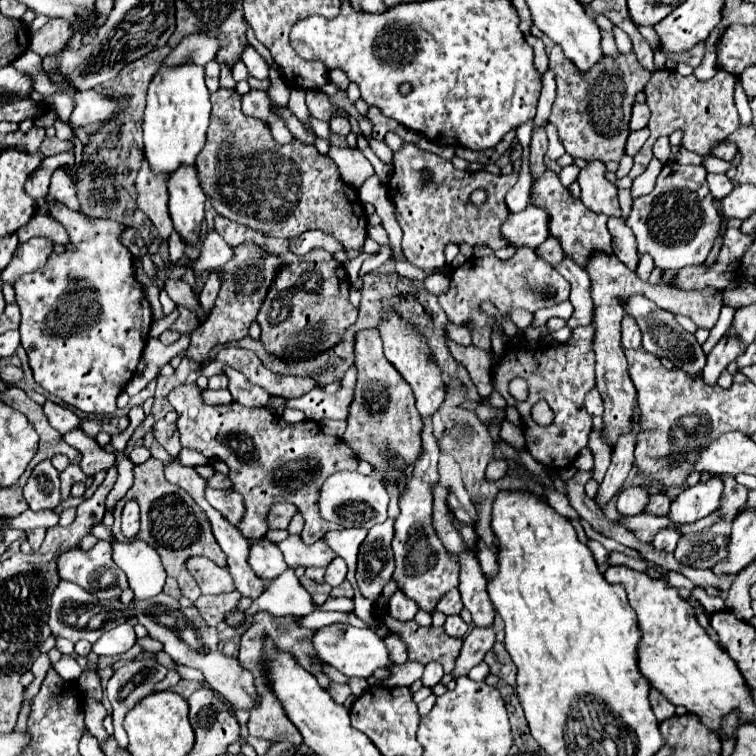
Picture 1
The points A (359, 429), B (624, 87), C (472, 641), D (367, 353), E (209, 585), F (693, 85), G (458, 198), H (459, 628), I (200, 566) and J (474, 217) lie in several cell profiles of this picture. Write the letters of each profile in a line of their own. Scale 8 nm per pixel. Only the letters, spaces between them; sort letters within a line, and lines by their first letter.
A D
B
C
E I
F
G J
H

